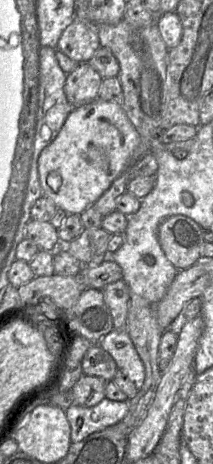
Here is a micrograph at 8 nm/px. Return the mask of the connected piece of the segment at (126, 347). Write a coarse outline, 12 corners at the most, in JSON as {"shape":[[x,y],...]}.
{"shape":[[113,329],[98,344],[141,389],[145,367],[128,332]]}

